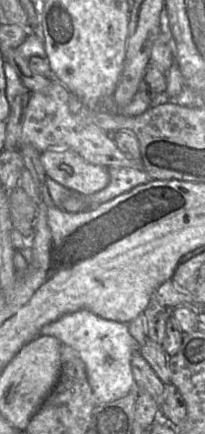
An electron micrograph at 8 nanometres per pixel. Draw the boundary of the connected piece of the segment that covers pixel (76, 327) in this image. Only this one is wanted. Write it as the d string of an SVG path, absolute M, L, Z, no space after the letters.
M81 309L46 324L40 334L54 336L78 351L86 367L96 406L120 399L136 387L131 360L141 346L131 336L128 324L104 319L88 309Z

